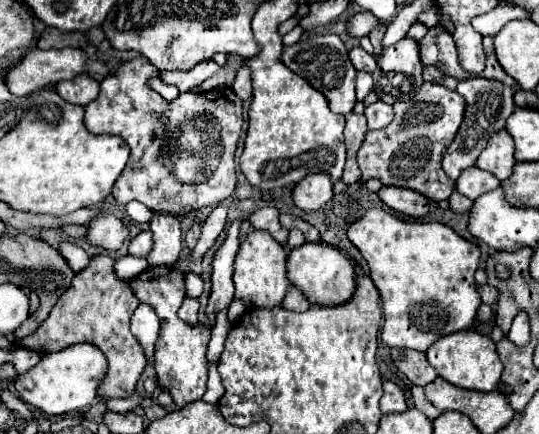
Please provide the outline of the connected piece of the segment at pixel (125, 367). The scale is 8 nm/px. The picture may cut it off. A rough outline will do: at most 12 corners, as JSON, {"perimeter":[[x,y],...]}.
{"perimeter":[[110,256],[74,276],[20,348],[100,348],[98,396],[124,398],[146,362],[130,332],[140,306]]}

